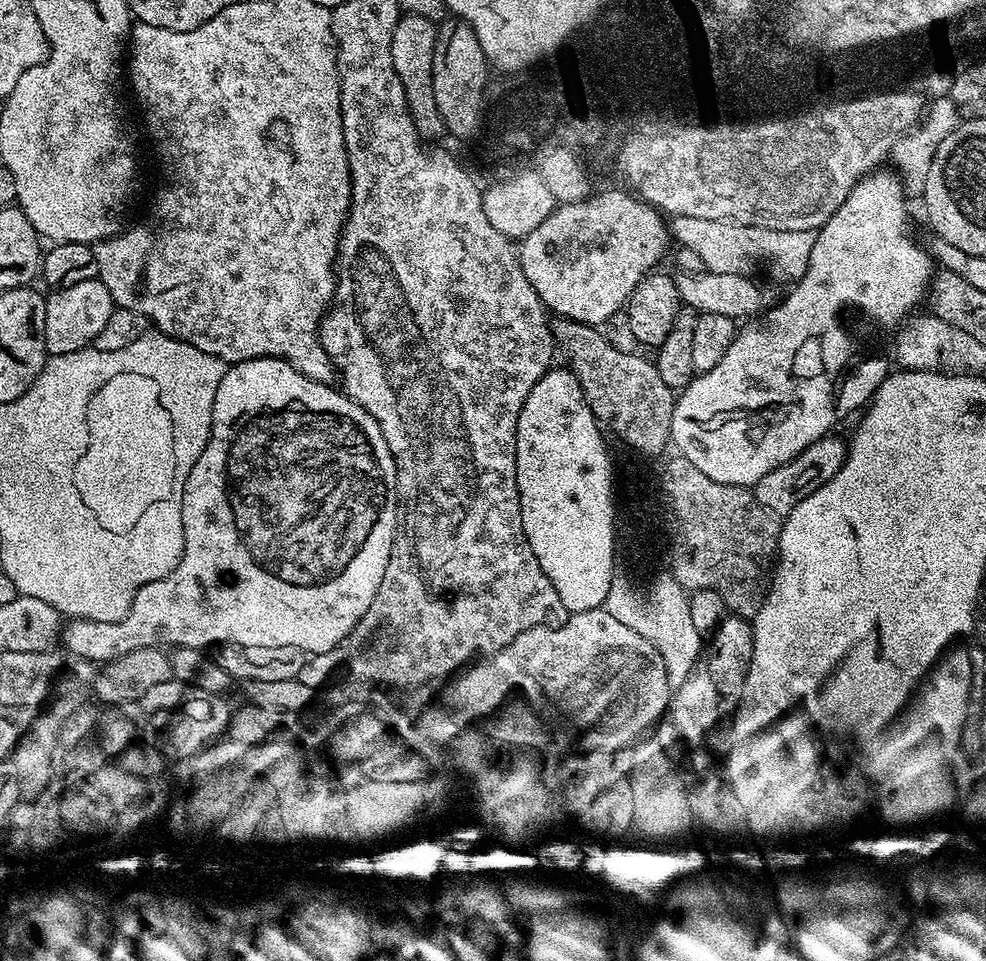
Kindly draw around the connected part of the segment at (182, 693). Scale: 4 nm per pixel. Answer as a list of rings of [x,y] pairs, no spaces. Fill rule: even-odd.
[[[170,679],[146,690],[142,699],[135,701],[123,710],[112,710],[108,717],[98,724],[98,740],[109,757],[116,758],[119,752],[128,748],[132,735],[136,732],[136,719],[149,720],[156,728],[168,728],[160,736],[160,752],[164,756],[200,752],[213,742],[219,741],[228,731],[233,709],[228,708],[223,695],[208,691],[207,687],[196,682]],[[108,752],[109,753],[108,753]],[[175,752],[180,752],[176,753]]]

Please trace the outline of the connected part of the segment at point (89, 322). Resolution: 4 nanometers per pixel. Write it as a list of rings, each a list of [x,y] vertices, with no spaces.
[[[99,278],[49,291],[46,296],[46,322],[43,331],[44,348],[47,350],[48,355],[70,354],[89,347],[98,338],[102,326],[106,326],[106,322],[110,322],[113,307],[110,290],[106,290],[106,286]]]

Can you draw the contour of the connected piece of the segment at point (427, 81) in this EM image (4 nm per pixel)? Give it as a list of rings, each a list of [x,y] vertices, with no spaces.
[[[404,14],[394,26],[394,38],[390,42],[390,58],[394,58],[394,70],[404,87],[408,112],[421,137],[428,142],[444,136],[446,132],[443,118],[438,112],[437,99],[434,98],[433,63],[437,33],[437,25],[430,18]]]

